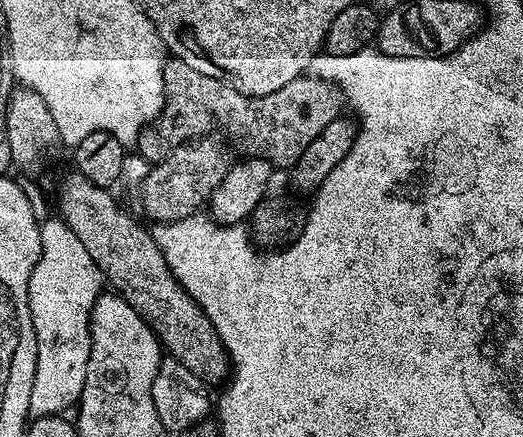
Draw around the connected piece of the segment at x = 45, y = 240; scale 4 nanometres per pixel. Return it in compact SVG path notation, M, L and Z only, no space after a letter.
M60 217L41 223L41 256L31 269L29 308L37 342L35 381L29 412L34 417L68 412L81 400L90 359L89 314L103 291L101 271L79 237Z

